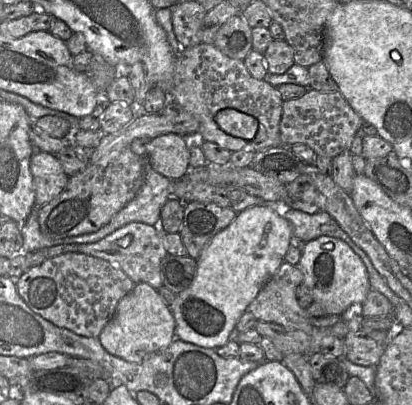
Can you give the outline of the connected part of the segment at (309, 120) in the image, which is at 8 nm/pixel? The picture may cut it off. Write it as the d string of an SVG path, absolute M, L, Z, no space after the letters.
M308 88L303 96L283 102L280 139L283 145L307 144L317 155L334 158L350 148L363 121L339 91L321 92Z

